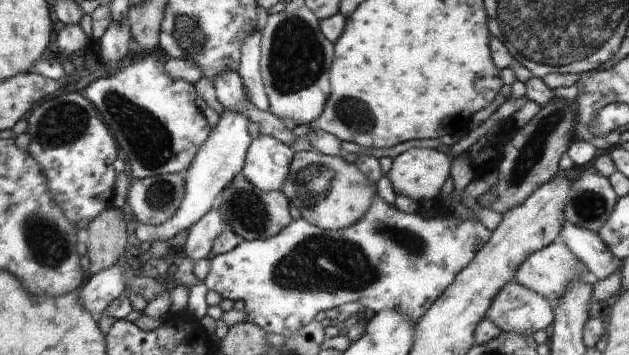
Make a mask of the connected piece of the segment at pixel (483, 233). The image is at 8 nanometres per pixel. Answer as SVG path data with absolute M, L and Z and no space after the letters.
M377 193L366 213L349 228L325 230L308 223L304 218L298 218L285 228L282 228L278 235L270 239L242 240L232 251L225 254L211 255L209 257L210 269L201 283L204 283L209 290L219 293L222 299L232 299L234 302L244 301L246 312L244 321L255 323L267 334L278 333L278 335L284 335L285 338L292 337L299 332L302 327L314 320L314 317L320 311L328 311L332 307L338 307L338 305L344 305L344 303L354 303L354 301L359 301L369 314L379 312L380 310L398 310L409 315L416 322L428 311L434 300L438 299L438 296L442 295L442 292L454 281L456 274L460 273L474 259L477 251L480 251L486 245L491 236L491 231L479 219L460 219L456 213L458 212L451 209L451 213L447 217L444 217L440 212L435 216L422 217L417 212L413 214L400 212L394 205L386 204Z

